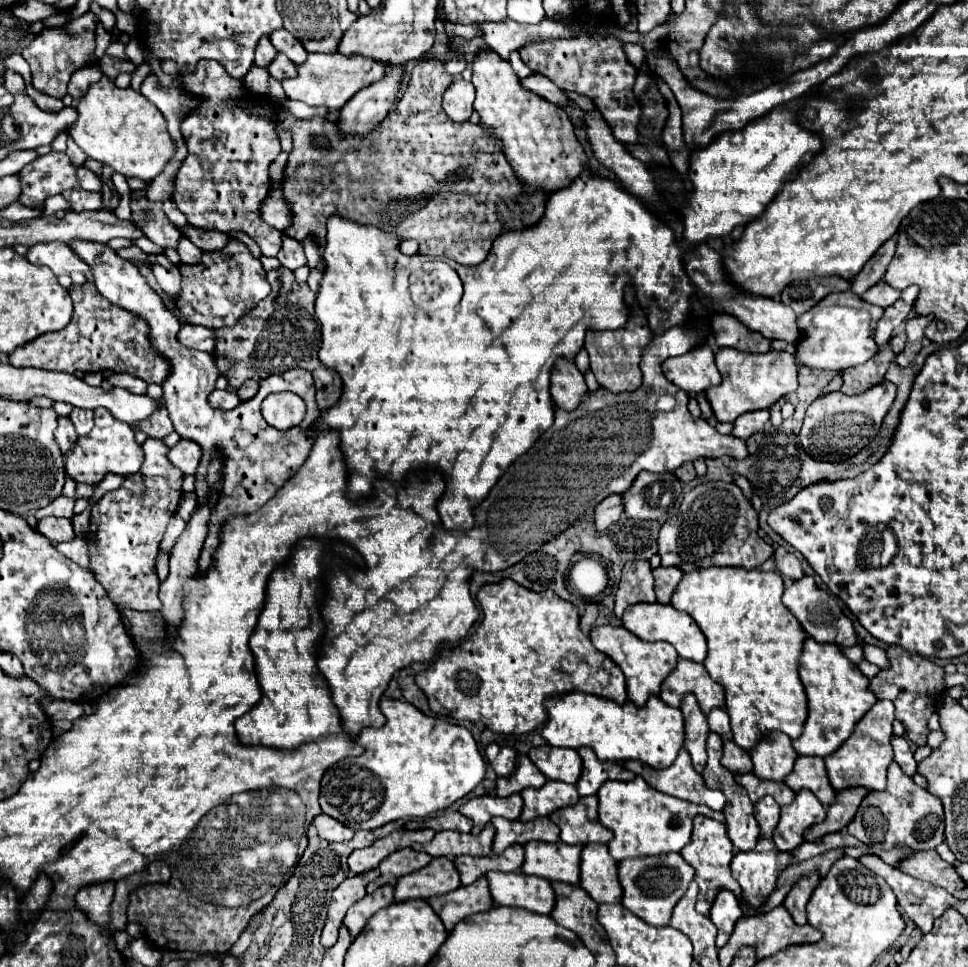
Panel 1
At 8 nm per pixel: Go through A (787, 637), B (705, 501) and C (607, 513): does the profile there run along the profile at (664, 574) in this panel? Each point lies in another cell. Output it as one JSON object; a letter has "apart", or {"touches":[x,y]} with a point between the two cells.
{"A":{"touches":[676,587]},"B":{"touches":[675,566]},"C":"apart"}

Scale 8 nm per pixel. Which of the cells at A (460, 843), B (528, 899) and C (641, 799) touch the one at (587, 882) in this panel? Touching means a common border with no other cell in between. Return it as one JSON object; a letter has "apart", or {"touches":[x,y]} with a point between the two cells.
{"A":"apart","B":"apart","C":{"touches":[610,853]}}

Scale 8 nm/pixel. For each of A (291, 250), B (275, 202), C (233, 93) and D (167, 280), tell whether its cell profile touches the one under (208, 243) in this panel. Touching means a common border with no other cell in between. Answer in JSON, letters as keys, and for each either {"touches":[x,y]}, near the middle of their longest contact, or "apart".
{"A":"apart","B":"apart","C":{"touches":[208,229]},"D":"apart"}

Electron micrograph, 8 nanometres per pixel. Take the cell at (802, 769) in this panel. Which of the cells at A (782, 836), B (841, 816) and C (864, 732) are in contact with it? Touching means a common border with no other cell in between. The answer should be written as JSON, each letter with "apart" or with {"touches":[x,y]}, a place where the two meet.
{"A":{"touches":[814,795]},"B":{"touches":[833,801]},"C":{"touches":[827,775]}}

